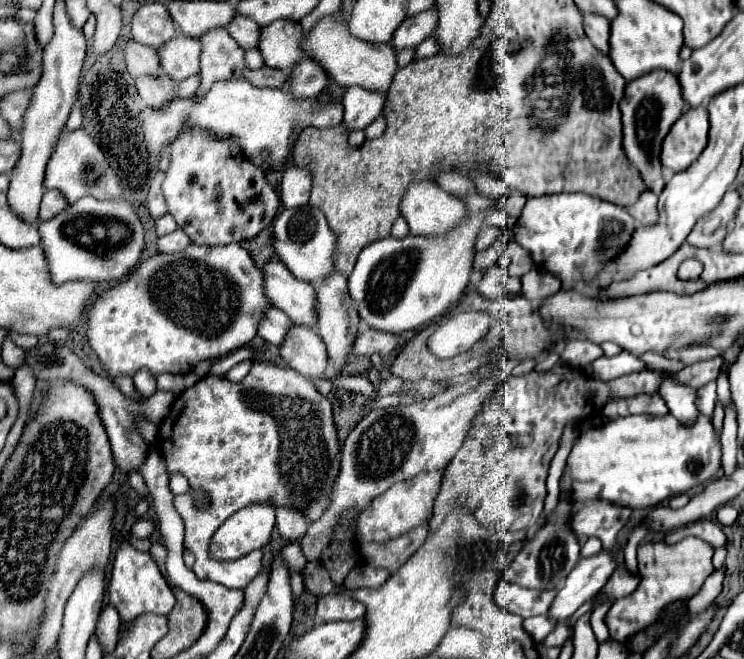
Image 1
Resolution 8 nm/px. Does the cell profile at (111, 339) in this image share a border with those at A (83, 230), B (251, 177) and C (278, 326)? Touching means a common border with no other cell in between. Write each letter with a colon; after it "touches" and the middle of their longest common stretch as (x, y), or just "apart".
A: touches (128, 273)
B: touches (215, 244)
C: touches (260, 319)

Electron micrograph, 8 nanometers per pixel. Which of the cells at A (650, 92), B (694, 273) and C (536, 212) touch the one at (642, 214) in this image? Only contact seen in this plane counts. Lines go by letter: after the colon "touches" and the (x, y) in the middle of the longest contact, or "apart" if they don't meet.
A: touches (651, 191)
B: apart
C: touches (632, 217)

